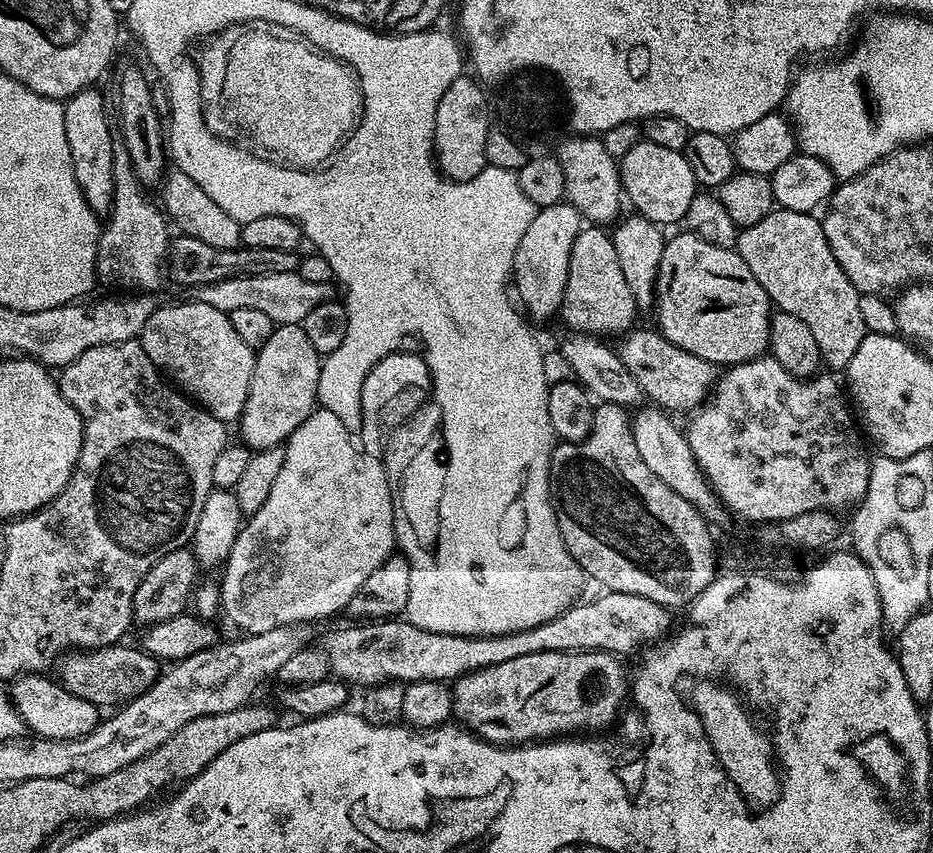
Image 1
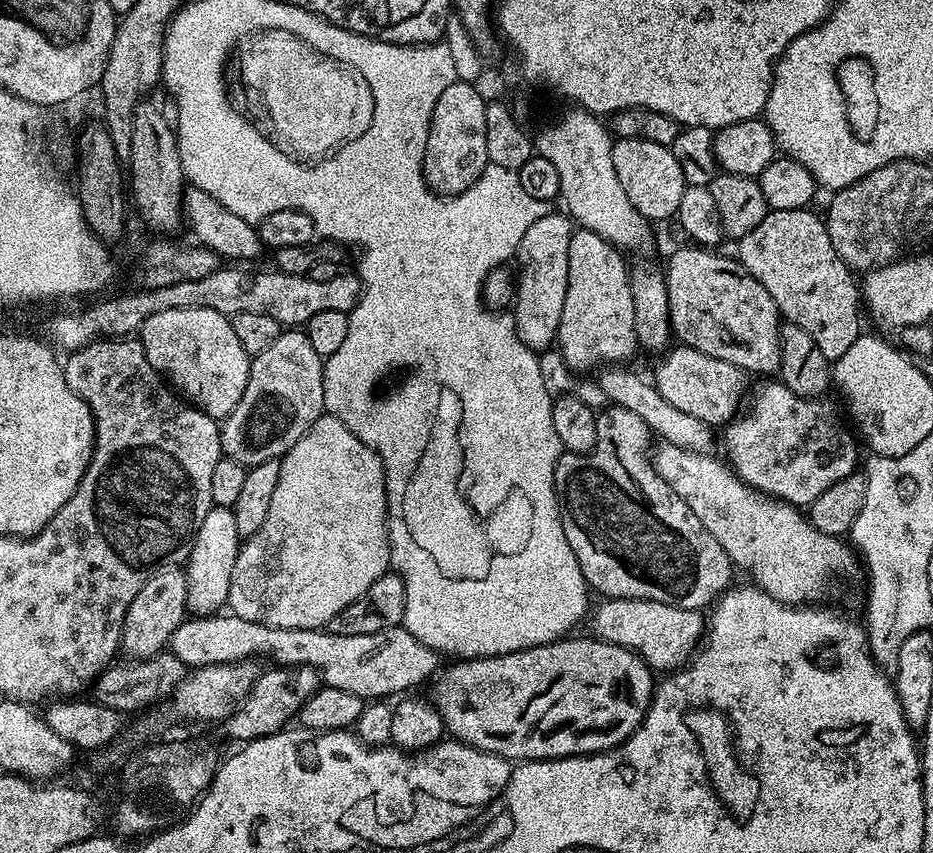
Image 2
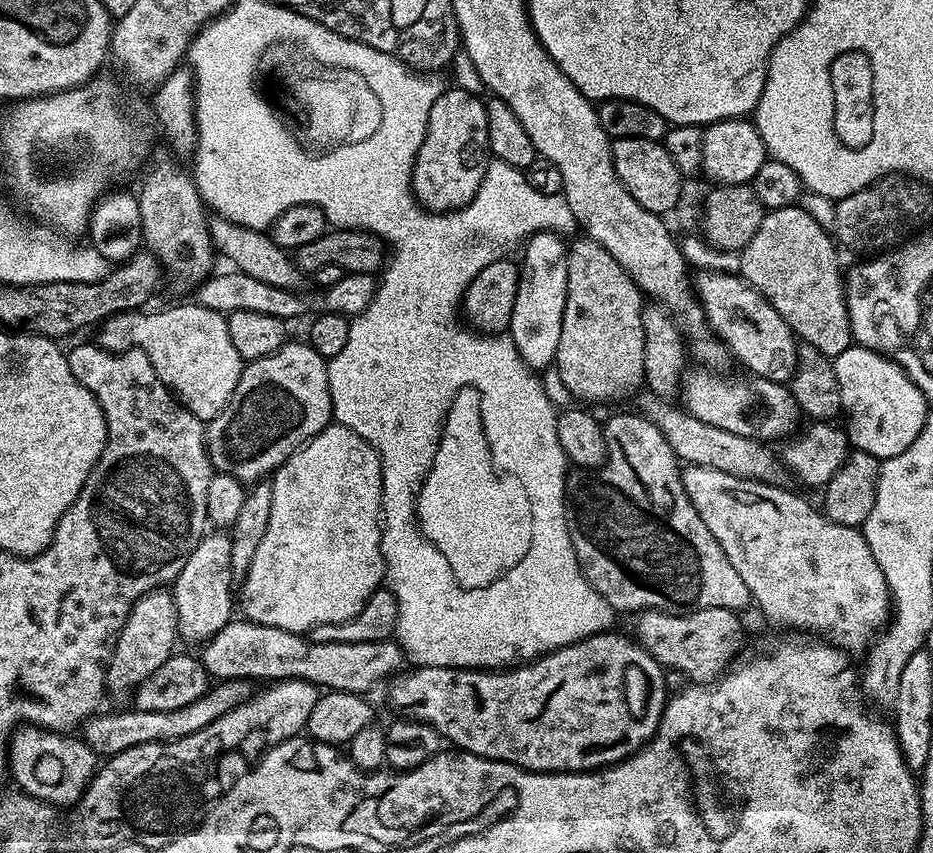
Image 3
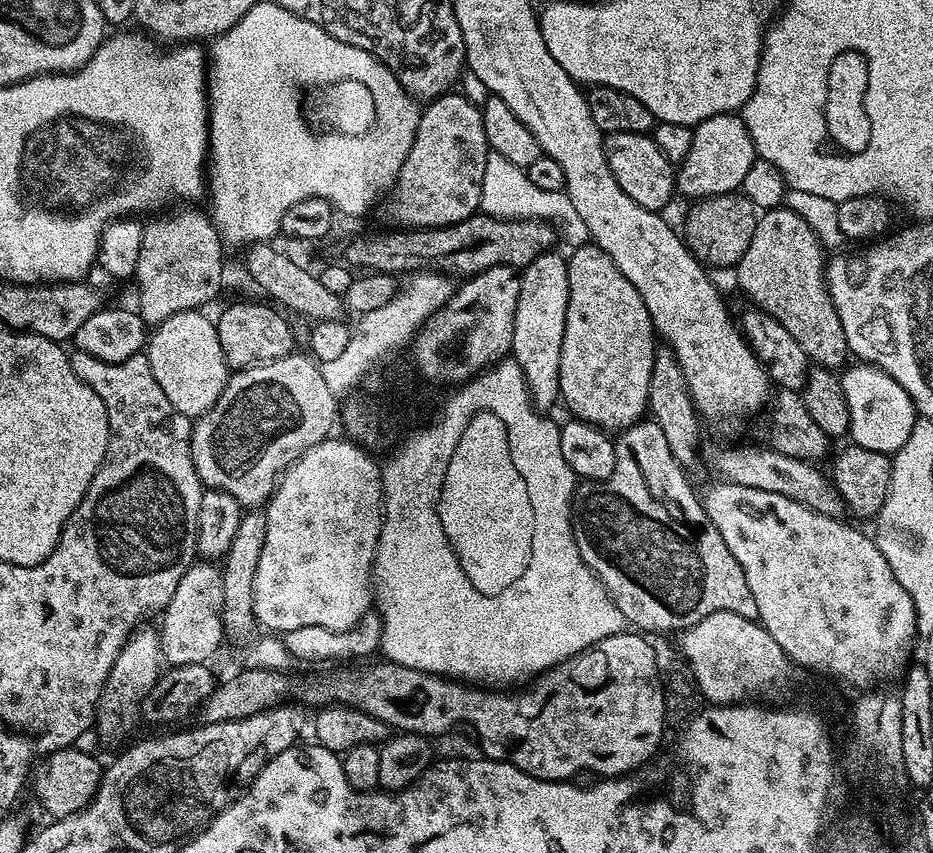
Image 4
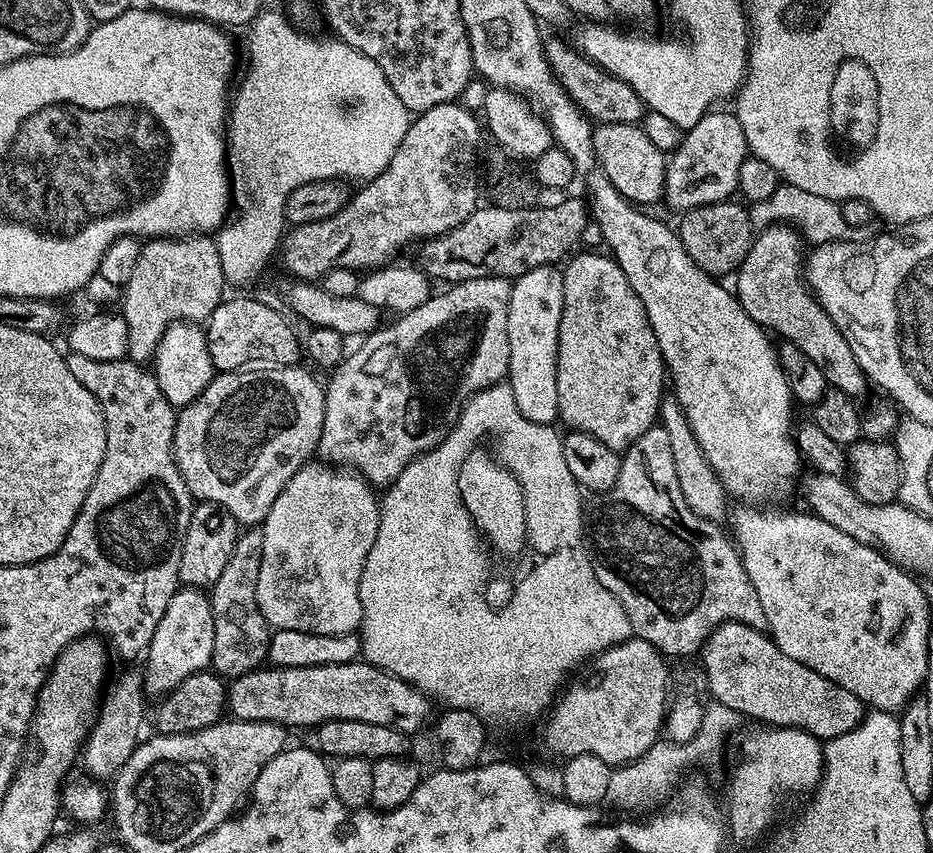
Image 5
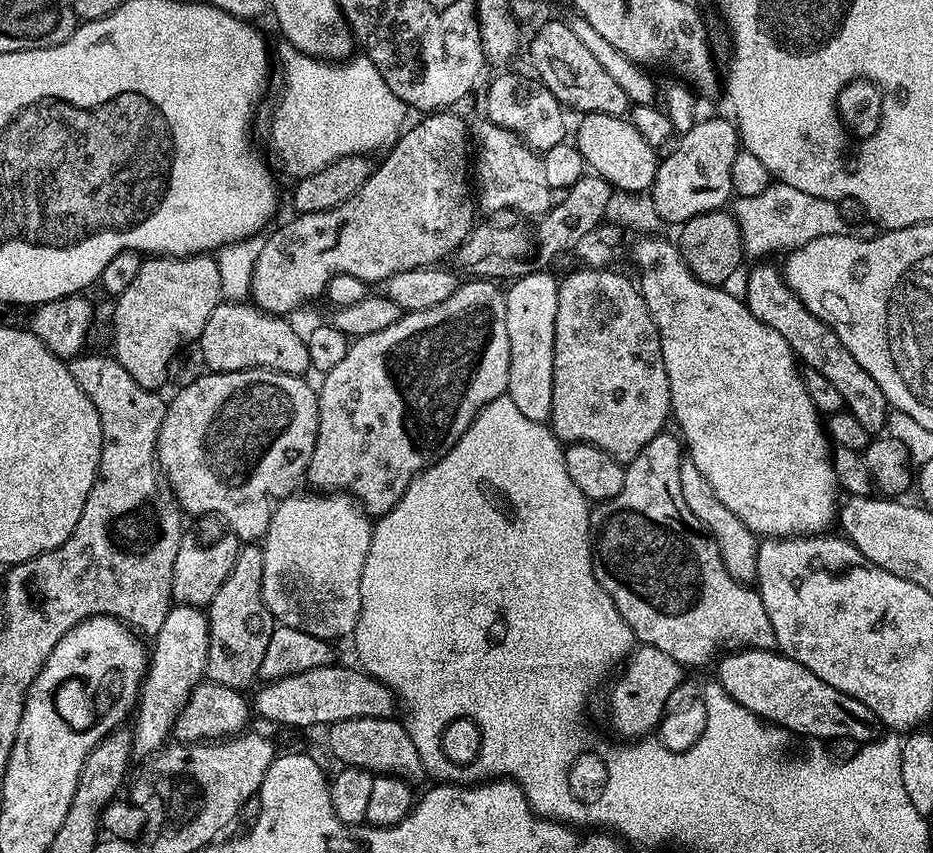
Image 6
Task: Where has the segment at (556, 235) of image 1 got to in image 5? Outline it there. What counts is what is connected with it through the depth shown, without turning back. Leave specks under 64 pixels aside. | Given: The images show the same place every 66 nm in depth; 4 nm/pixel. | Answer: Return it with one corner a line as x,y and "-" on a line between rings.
547,264
515,277
508,303
510,362
506,383
514,394
518,414
526,422
557,423
558,410
558,326
562,322
562,278
559,267

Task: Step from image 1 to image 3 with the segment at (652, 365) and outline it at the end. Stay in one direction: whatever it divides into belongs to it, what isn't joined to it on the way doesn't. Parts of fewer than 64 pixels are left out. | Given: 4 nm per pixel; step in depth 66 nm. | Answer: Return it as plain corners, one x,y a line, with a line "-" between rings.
692,366
685,371
682,381
682,406
694,418
710,426
718,426
718,430
730,430
730,434
749,436
751,440
761,442
780,439
783,441
797,435
801,427
802,413
788,384
759,378
719,380
716,376
719,375
703,366

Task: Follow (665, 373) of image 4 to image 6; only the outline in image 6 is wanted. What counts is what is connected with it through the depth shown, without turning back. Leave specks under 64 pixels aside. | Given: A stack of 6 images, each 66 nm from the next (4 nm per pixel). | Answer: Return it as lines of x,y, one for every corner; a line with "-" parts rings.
681,459
678,478
682,481
682,496
686,498
686,506
690,506
690,514
694,514
694,518
698,518
698,522
705,524
708,535
712,537
722,554
722,560
728,573
738,583
751,585
755,581
758,570
760,544
756,533
751,532
746,526
746,522
742,522
742,518
738,518
738,514
733,514
719,500
718,494
714,494
714,490
710,490
710,484
703,477
702,470
698,470
698,466
694,466
691,459

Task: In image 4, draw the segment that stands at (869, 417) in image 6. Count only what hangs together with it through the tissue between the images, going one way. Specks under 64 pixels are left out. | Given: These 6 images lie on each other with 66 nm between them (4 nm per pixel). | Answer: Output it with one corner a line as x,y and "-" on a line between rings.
770,208
757,219
754,238
750,238
750,246
746,246
734,275
741,290
752,299
749,301
782,322
815,367
840,370
849,363
846,334
828,293
826,249
794,209

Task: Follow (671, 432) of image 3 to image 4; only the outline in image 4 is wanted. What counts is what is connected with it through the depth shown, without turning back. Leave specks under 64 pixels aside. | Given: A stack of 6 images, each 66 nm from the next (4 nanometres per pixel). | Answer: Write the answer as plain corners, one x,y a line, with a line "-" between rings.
705,443
702,448
702,460
717,472
721,481
750,486
758,490
770,490
774,494
782,494
818,514
826,514
837,518
845,515
846,509
843,498
827,475
819,472
815,463
790,458
786,454
776,452
774,449
761,446
751,448
748,444
736,444
727,448
724,444

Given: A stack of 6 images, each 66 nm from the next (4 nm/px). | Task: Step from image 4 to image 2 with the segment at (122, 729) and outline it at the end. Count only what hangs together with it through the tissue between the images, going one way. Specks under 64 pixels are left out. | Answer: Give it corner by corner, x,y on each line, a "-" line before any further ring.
164,566
152,573
152,576
134,594
134,602
130,602
130,610
126,610
124,629
120,631
120,648
133,661
148,660
169,647
174,630
184,623
188,612
188,577
179,567

